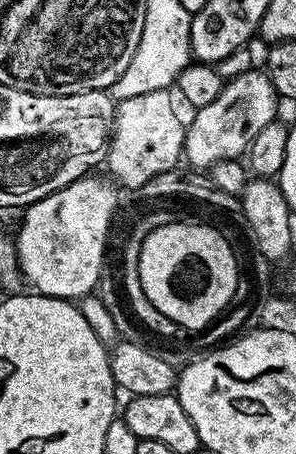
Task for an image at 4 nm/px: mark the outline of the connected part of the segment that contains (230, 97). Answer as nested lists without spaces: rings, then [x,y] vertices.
[[[251,68],[242,75],[229,78],[223,87],[222,92],[219,93],[218,99],[214,99],[213,103],[208,104],[206,107],[197,110],[193,116],[194,119],[185,128],[186,136],[184,138],[183,156],[185,162],[195,170],[207,170],[212,167],[216,162],[235,160],[241,158],[248,149],[248,145],[253,141],[254,136],[266,127],[267,123],[275,120],[278,113],[278,104],[280,98],[276,94],[276,88],[273,87],[272,80],[268,77],[265,70]]]

